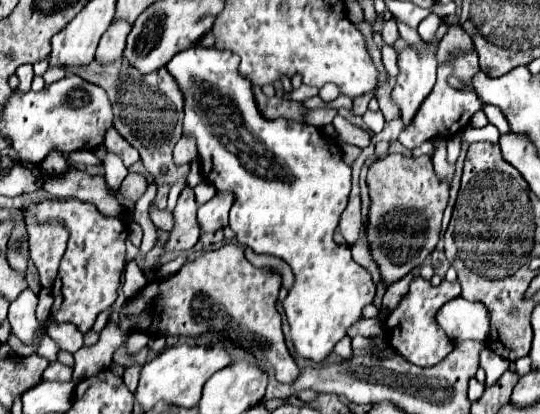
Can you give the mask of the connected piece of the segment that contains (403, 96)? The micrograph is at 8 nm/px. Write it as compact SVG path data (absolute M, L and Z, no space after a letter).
M443 20L443 24L439 26L435 38L431 42L427 42L425 48L413 48L413 46L403 46L399 42L395 42L395 50L397 50L397 66L399 66L399 74L397 74L397 84L393 88L393 100L395 104L401 108L401 114L403 114L403 122L405 124L411 124L415 112L417 112L417 106L421 106L421 102L425 100L425 96L429 96L433 84L435 84L435 70L437 70L437 44L439 40L447 34L449 30L449 24L447 20Z

